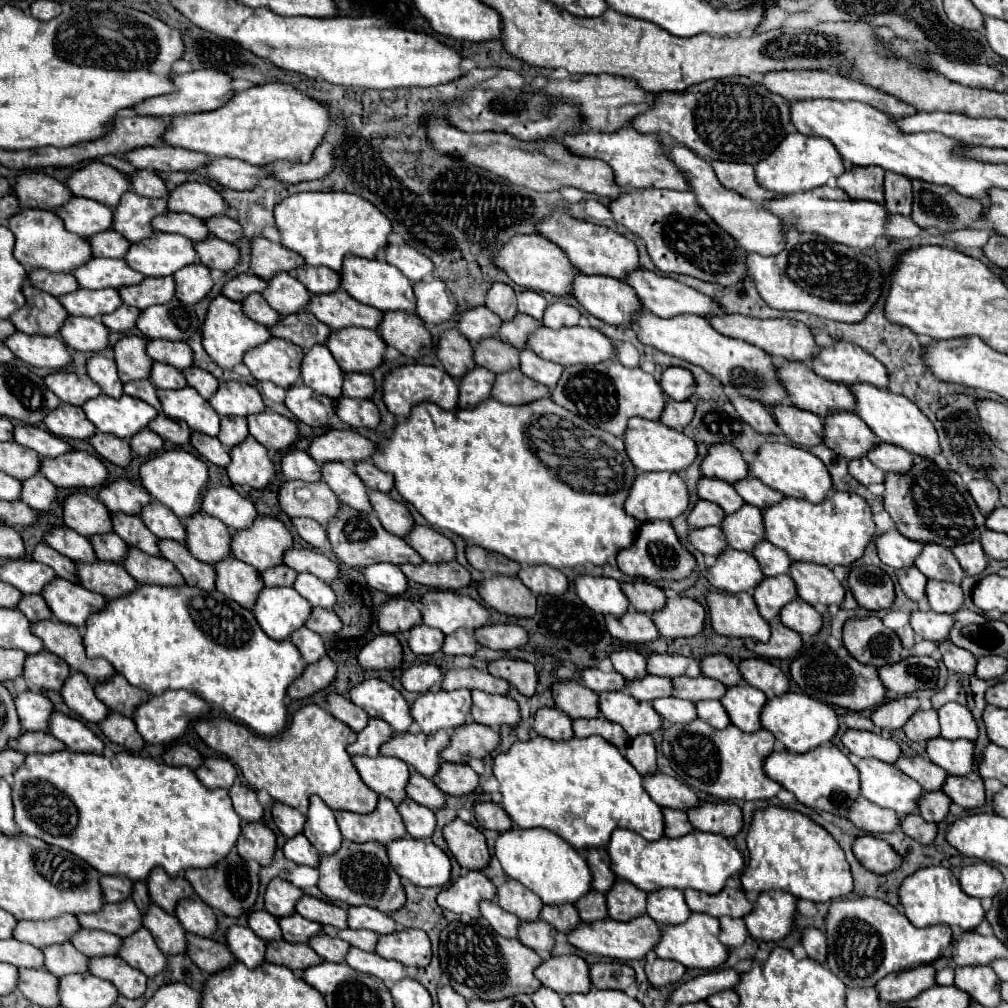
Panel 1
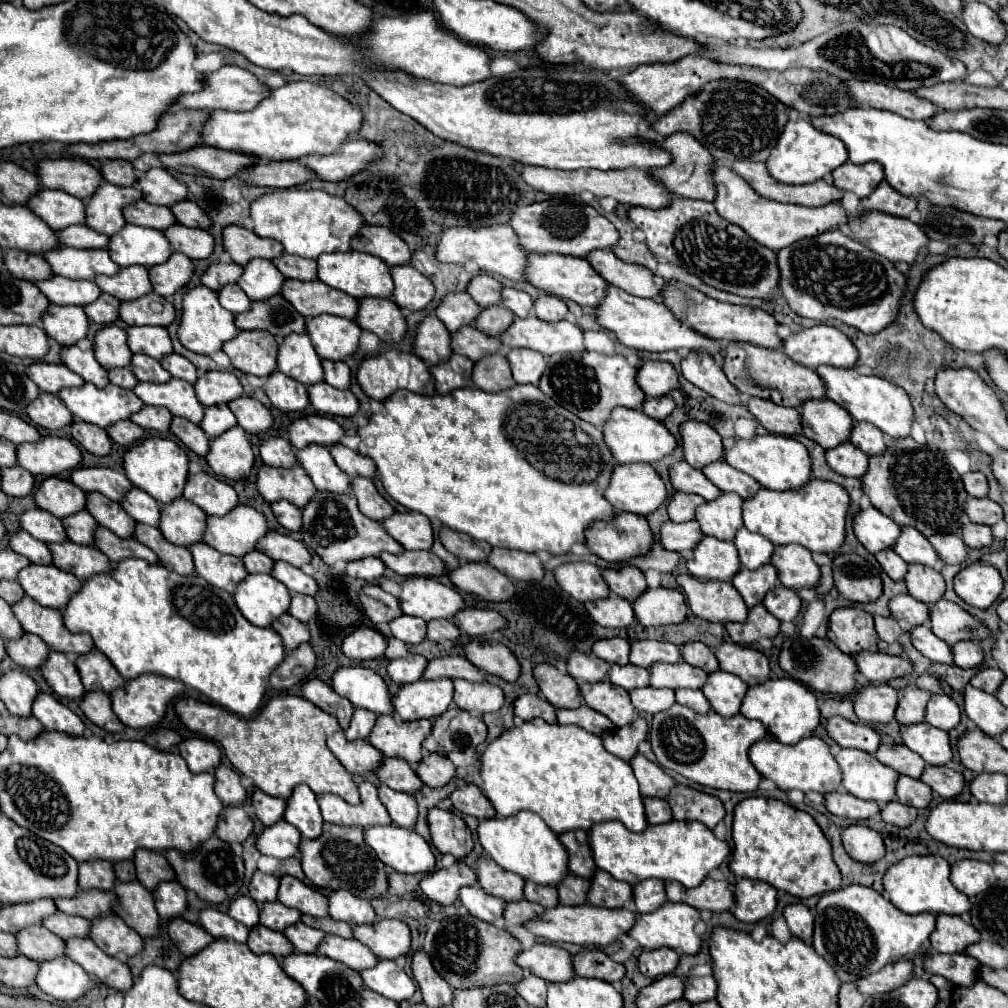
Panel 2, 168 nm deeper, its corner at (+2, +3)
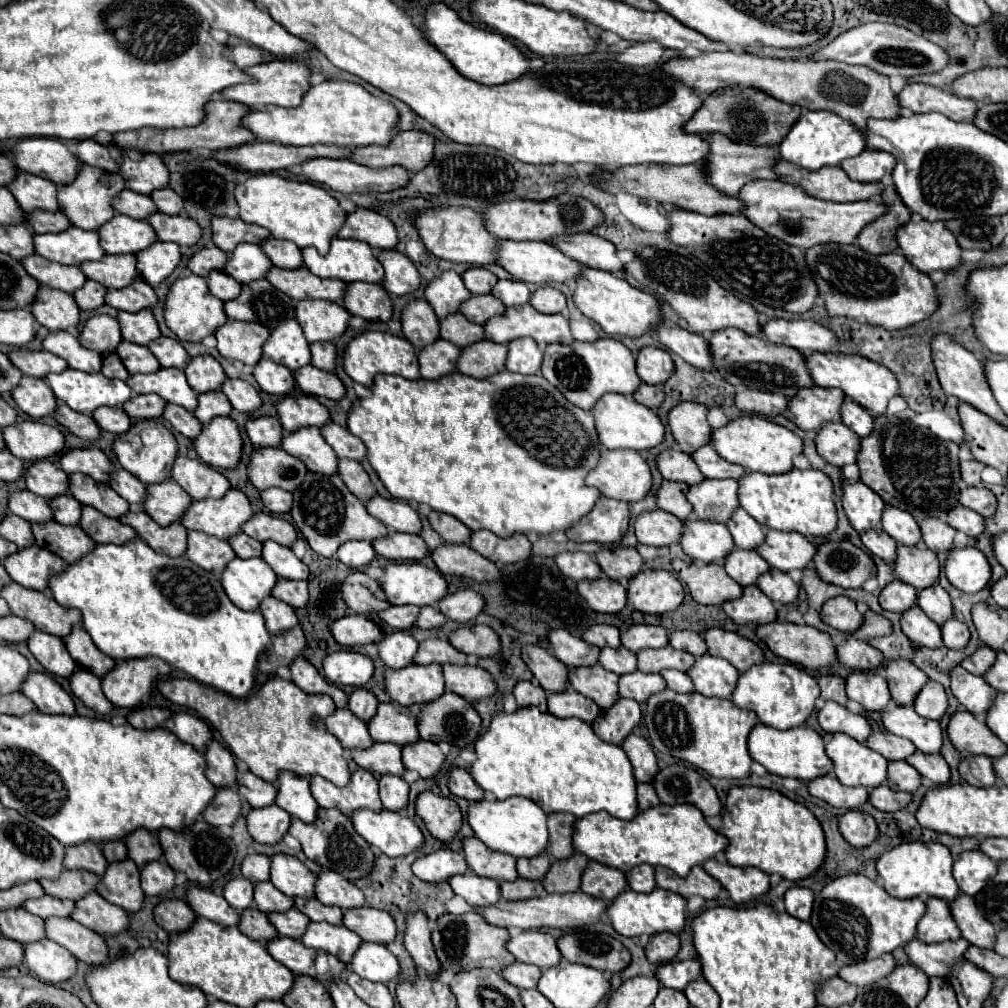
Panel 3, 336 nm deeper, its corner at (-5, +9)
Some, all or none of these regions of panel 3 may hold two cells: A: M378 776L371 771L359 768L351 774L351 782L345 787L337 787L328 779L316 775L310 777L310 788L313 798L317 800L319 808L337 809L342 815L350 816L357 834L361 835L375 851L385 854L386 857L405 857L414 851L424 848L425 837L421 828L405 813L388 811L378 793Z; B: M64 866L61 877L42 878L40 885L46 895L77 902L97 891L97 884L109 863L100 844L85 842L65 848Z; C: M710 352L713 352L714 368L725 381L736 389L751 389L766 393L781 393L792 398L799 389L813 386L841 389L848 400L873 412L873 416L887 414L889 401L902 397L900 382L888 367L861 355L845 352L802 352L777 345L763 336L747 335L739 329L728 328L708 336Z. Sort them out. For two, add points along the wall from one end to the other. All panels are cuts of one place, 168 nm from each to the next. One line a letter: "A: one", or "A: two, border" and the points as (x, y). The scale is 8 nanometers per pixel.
A: two, border (384, 808), (377, 811), (368, 808), (358, 808), (349, 815)
B: two, border (65, 868), (88, 870), (94, 872), (99, 877)
C: two, border (804, 352), (803, 355), (810, 377), (816, 385)

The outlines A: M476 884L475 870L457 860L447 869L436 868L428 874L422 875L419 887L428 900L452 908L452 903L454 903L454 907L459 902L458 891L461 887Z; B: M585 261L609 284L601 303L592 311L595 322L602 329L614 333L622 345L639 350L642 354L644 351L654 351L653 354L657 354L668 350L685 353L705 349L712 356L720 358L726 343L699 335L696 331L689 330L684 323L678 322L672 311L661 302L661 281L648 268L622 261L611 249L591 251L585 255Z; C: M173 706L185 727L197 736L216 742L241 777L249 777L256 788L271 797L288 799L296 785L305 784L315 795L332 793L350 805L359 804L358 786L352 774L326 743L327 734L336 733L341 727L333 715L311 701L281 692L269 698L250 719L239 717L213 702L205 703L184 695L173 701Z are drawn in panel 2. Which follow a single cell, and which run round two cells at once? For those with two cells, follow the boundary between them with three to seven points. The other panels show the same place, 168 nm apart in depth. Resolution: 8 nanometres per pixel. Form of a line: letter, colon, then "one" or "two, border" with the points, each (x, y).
A: one
B: two, border (609, 285), (614, 284), (636, 296), (654, 298), (660, 301)
C: one

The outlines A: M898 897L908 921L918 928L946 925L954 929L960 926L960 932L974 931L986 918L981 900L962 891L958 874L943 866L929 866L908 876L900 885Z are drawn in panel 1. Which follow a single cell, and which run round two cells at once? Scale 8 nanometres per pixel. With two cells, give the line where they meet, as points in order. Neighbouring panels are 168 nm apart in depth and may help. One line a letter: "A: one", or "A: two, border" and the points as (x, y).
A: one

